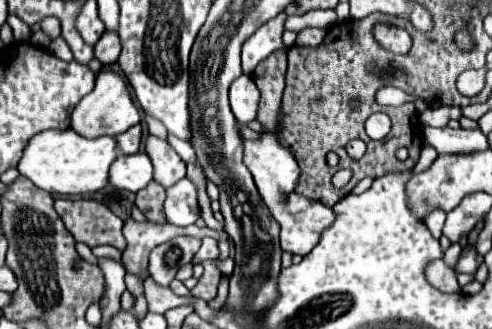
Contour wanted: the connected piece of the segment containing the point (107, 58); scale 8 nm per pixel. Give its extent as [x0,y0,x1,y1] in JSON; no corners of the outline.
[93,32,121,66]

